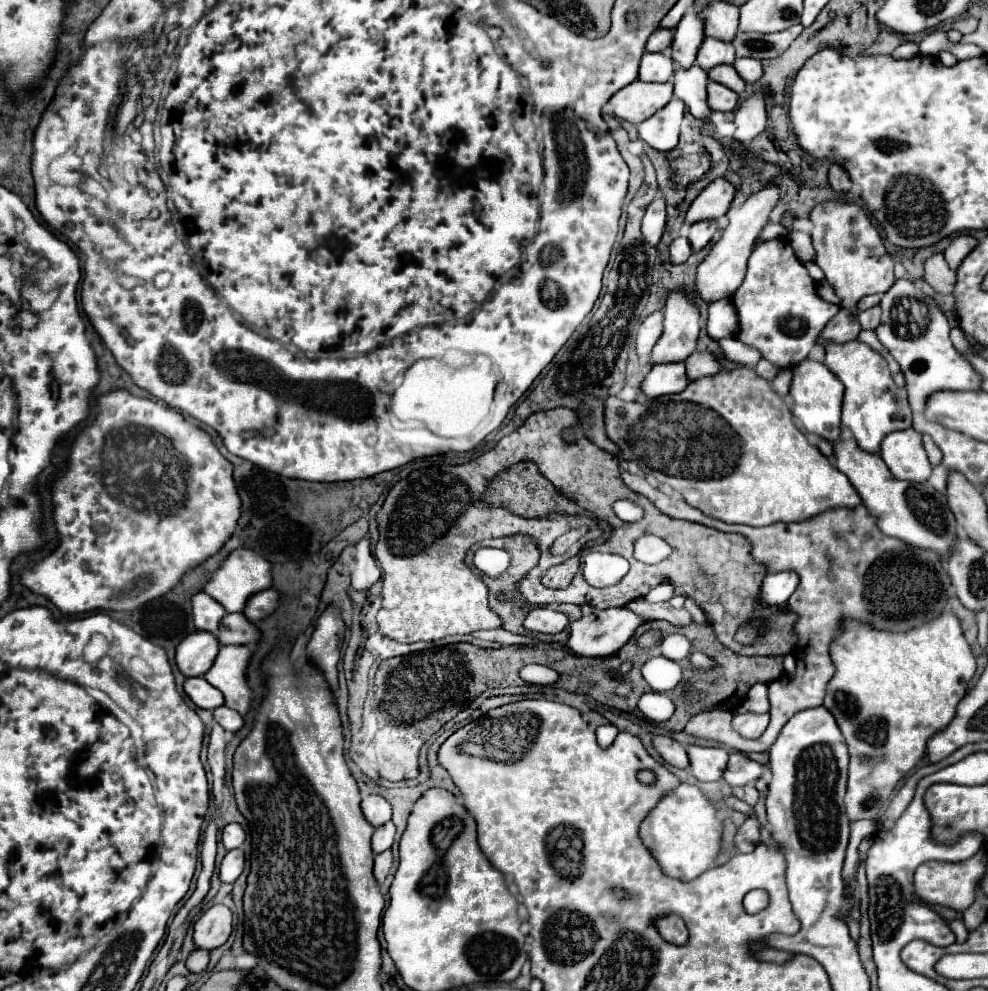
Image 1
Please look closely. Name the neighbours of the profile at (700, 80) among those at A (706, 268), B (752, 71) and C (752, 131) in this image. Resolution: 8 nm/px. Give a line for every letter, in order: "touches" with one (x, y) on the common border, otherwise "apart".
A: apart
B: apart
C: apart

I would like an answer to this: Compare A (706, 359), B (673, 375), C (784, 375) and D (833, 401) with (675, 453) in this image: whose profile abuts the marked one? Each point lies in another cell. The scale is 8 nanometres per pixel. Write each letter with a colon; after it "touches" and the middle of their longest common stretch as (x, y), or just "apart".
A: touches (706, 375)
B: touches (669, 394)
C: touches (776, 392)
D: touches (795, 422)

